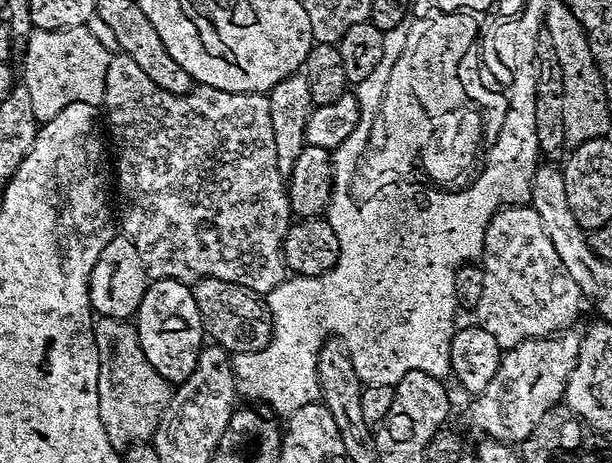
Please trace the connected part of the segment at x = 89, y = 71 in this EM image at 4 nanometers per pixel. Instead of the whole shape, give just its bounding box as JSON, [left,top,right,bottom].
[22,26,106,117]

